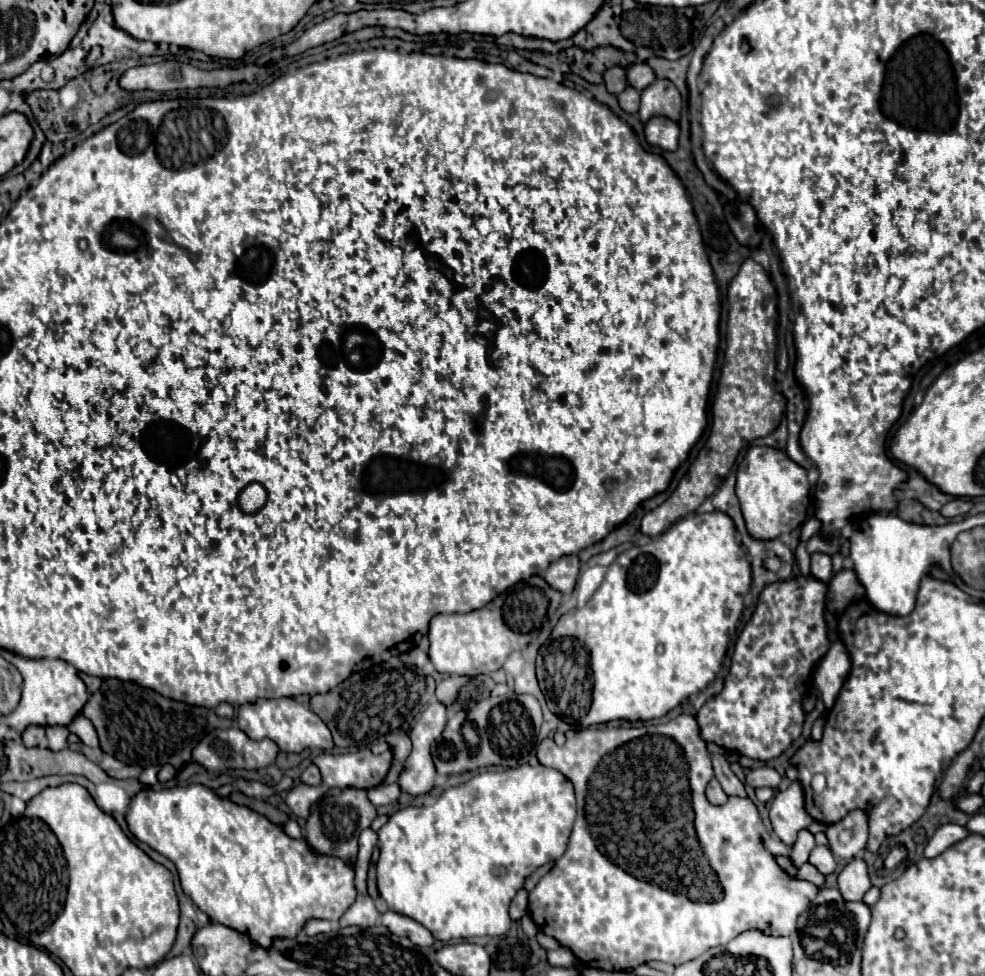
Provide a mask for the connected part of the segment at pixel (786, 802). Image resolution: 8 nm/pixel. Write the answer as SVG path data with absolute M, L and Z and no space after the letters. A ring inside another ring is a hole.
M793 781L785 791L779 791L771 803L771 825L777 837L785 845L793 845L799 829L809 827L811 817L803 805L803 789L799 781Z

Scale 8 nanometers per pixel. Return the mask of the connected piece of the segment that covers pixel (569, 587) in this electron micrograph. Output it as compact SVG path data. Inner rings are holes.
M577 555L561 557L559 561L549 565L549 569L545 573L545 581L551 587L559 589L563 595L569 595L573 591L573 587L575 587L579 569L581 569L581 561L579 561Z

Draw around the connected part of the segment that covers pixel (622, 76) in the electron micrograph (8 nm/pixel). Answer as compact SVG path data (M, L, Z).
M611 67L605 73L605 87L609 93L619 95L627 87L627 71L623 67Z

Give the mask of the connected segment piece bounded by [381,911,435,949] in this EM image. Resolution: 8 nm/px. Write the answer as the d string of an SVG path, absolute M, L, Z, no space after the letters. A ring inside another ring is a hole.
M387 911L385 915L381 915L381 923L391 931L391 933L395 933L395 935L399 935L399 937L407 937L407 939L411 939L415 945L419 945L419 947L431 947L433 945L433 935L423 927L423 925L419 925L417 921L413 921L413 919L409 919L409 917L403 917L403 915L399 915L399 913L395 913L395 911Z

